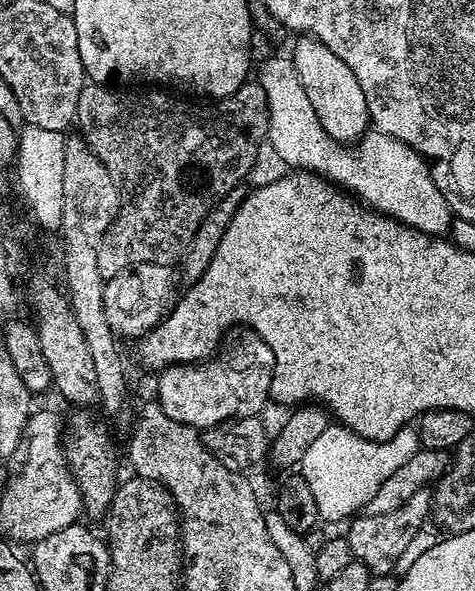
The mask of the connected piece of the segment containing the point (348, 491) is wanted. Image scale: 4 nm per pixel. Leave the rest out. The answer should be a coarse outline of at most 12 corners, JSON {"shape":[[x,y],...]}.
{"shape":[[340,425],[299,473],[329,523],[348,520],[419,450],[412,426],[387,441]]}

